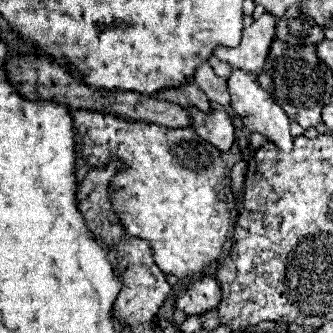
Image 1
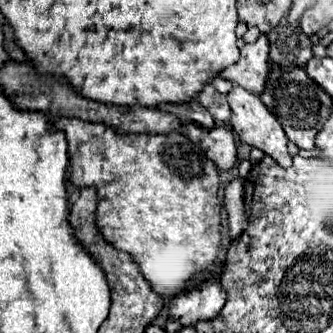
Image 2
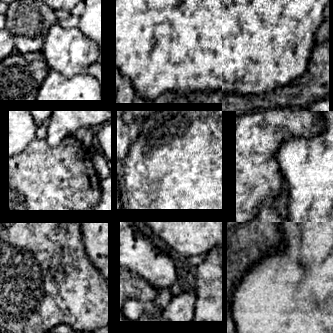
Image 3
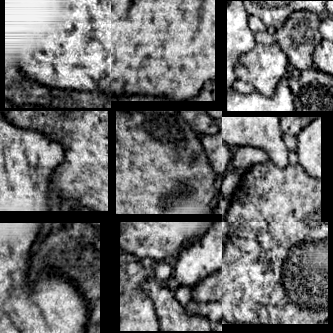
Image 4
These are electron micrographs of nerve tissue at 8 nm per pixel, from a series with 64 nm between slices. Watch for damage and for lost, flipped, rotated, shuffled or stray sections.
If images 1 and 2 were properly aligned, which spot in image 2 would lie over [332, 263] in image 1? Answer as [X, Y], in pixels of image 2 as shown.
[324, 280]

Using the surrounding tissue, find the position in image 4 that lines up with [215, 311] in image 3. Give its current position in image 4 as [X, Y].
[137, 315]

